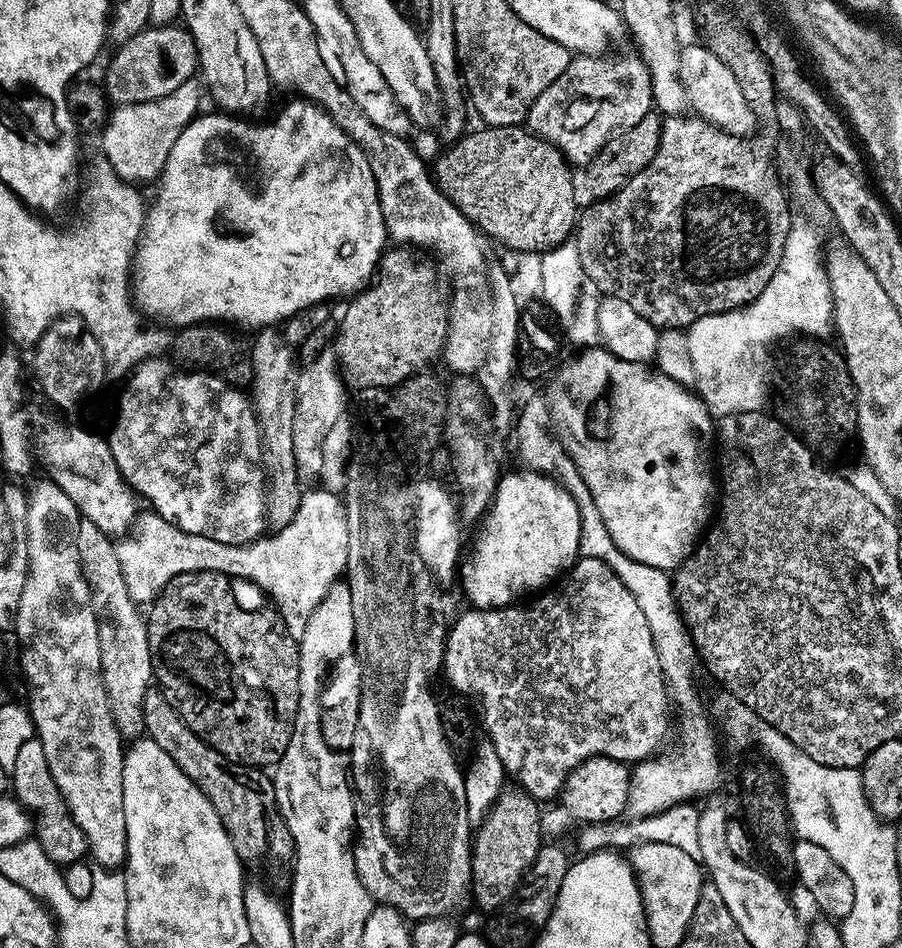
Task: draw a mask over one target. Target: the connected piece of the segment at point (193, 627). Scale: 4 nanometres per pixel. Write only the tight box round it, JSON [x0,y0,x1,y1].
[147,571,302,770]

